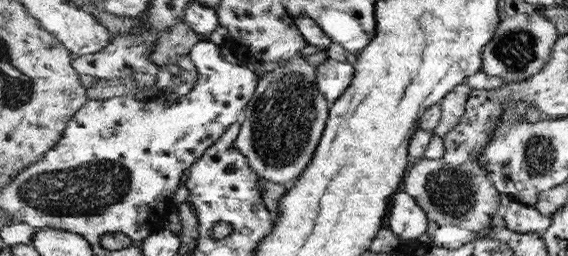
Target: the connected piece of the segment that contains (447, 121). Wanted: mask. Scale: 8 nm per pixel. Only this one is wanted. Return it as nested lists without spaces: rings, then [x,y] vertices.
[[[465,83],[457,86],[456,89],[446,94],[438,103],[441,109],[441,119],[432,134],[443,139],[444,135],[448,134],[456,127],[465,114],[465,105],[470,95],[470,87]]]

